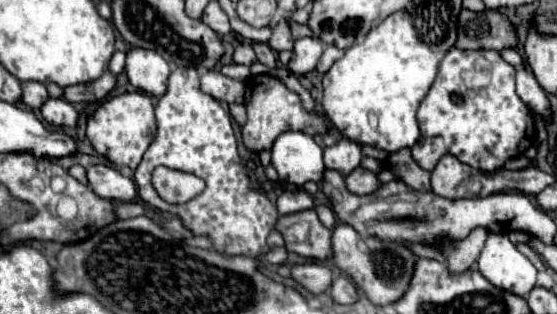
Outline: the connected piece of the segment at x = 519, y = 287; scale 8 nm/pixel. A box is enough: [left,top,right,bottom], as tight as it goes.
[477,234,537,296]

